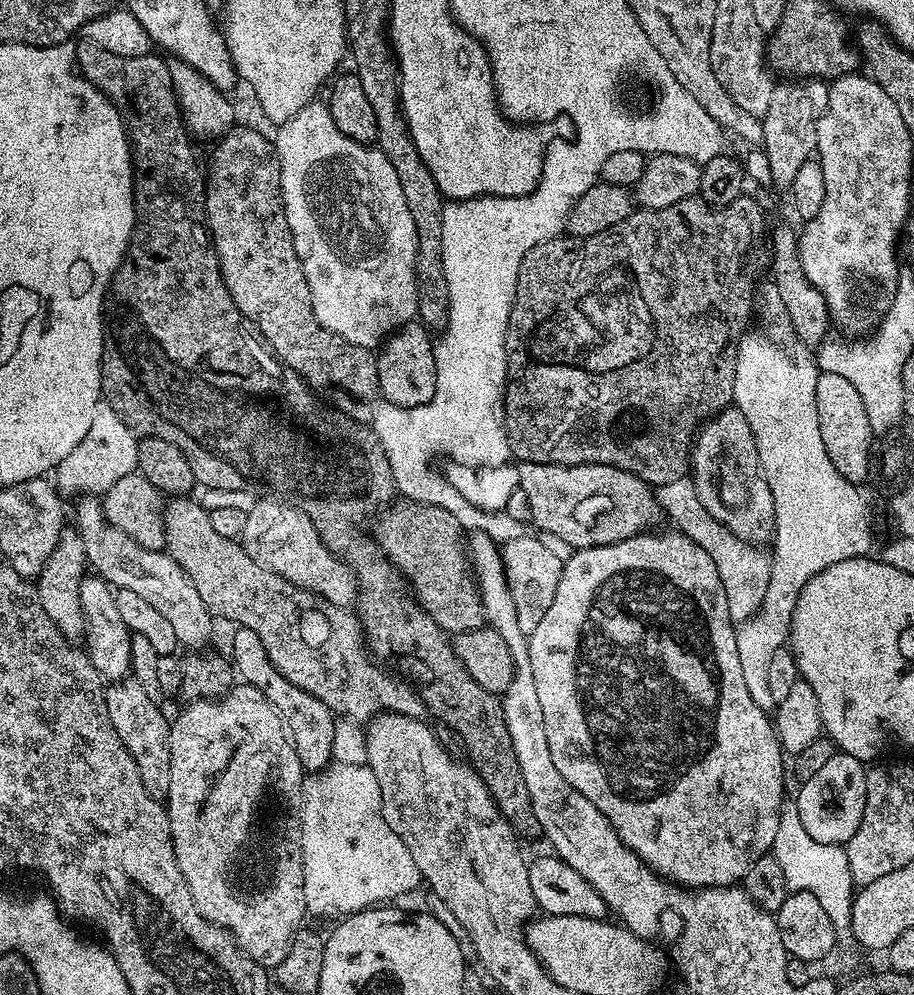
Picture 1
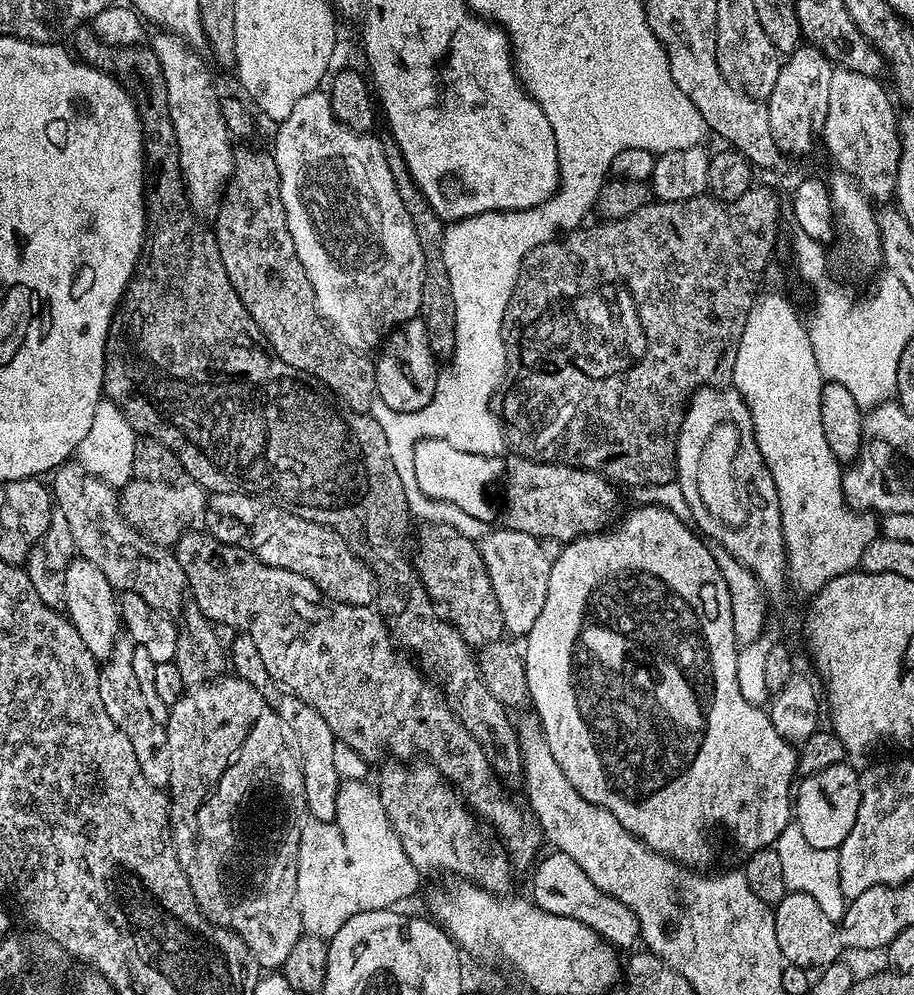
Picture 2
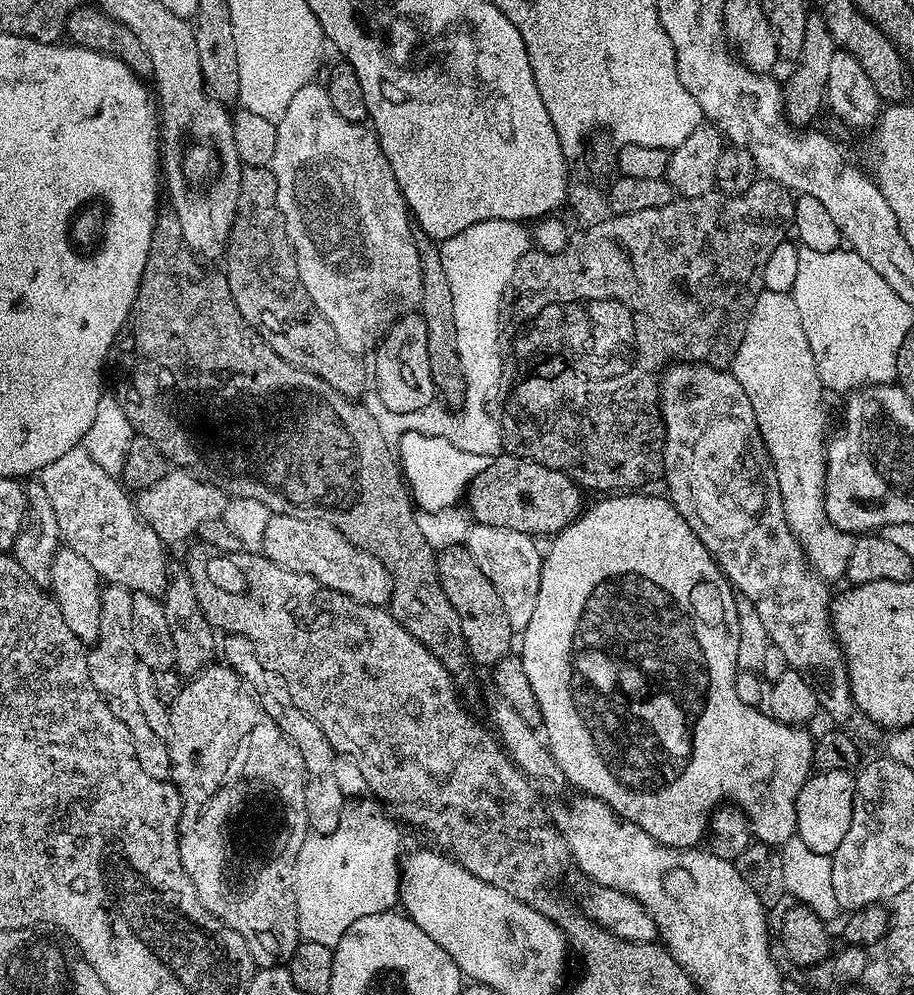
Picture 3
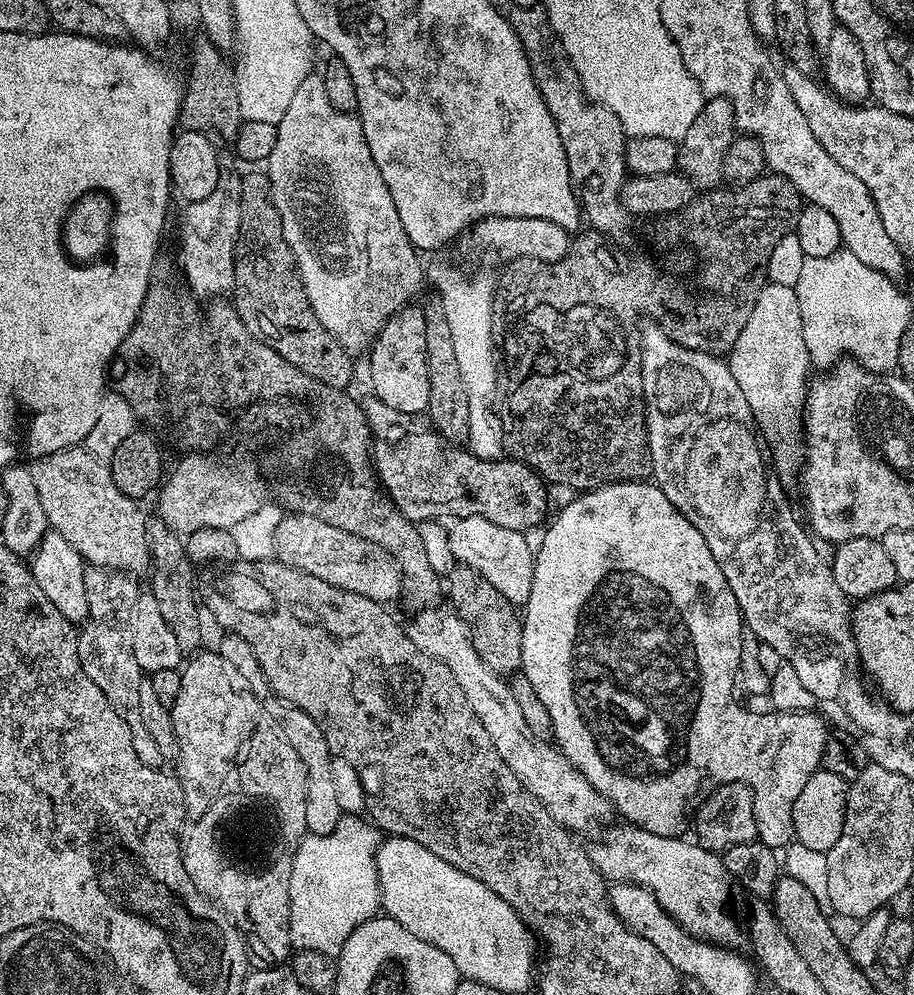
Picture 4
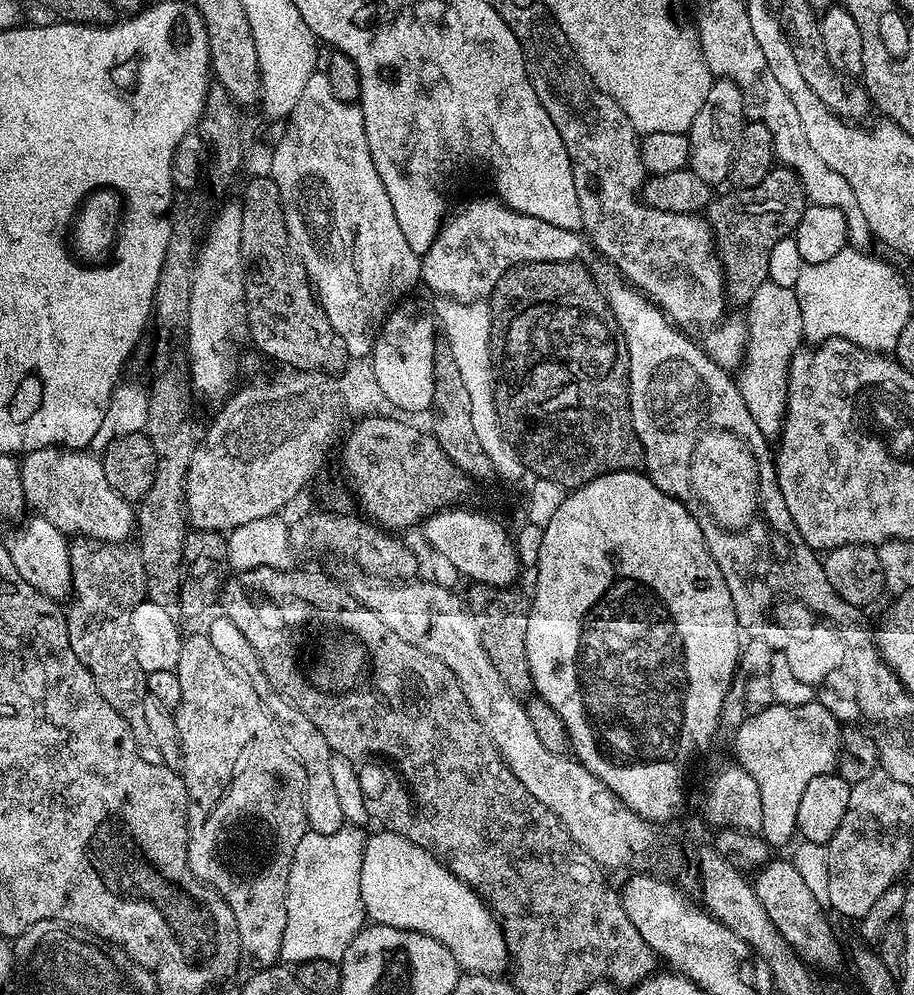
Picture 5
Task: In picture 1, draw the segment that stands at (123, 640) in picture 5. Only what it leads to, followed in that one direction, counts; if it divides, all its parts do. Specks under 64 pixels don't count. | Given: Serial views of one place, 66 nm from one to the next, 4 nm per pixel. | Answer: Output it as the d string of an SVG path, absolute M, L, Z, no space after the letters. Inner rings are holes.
M125 678L109 683L104 690L106 698L106 710L110 714L110 722L114 726L114 730L118 734L118 738L122 738L122 746L126 746L126 750L130 750L130 758L134 758L134 766L138 766L138 778L142 778L142 786L146 786L146 790L151 796L157 798L167 797L170 790L170 720L164 717L164 712L159 707L157 701L150 698L150 694L146 694L146 690L142 690L142 686L138 681Z

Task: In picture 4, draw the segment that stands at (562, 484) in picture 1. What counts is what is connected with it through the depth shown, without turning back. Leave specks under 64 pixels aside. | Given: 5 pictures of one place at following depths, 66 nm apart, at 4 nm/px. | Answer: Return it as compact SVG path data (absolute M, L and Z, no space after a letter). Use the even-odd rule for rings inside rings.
M429 435L408 436L396 443L383 441L371 449L373 467L384 491L407 520L430 520L440 514L436 512L449 512L452 518L481 516L494 526L527 533L528 528L539 529L549 515L544 477L520 460L480 460L460 446L453 447L451 460L444 453L445 445Z

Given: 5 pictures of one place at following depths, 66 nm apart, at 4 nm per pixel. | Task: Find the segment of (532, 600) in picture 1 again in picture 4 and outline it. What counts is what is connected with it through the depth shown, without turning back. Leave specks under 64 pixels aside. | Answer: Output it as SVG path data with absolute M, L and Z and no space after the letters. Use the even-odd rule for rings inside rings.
M462 516L456 525L448 528L448 546L451 556L461 565L473 568L502 598L511 604L522 606L530 598L530 586L534 582L533 545L528 545L528 536L518 530L506 530L506 526L494 526L481 516Z

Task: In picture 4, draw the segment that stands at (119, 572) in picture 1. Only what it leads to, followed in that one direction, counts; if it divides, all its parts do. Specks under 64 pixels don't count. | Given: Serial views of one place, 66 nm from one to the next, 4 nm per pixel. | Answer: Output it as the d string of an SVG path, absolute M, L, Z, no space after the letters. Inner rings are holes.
M77 446L74 448L63 448L49 456L41 456L31 465L32 477L34 478L34 486L38 489L38 500L42 502L42 510L46 510L46 518L48 519L49 529L58 534L62 534L62 538L66 538L66 542L70 542L70 546L74 546L74 550L78 550L78 554L93 568L112 568L115 572L127 572L129 574L137 574L136 572L147 573L152 563L152 555L150 554L150 546L148 545L148 522L149 517L144 516L144 512L139 507L137 501L132 500L126 494L122 494L122 490L118 490L118 486L114 486L114 478L112 477L112 469L105 461L98 459L94 454L90 454L87 448Z

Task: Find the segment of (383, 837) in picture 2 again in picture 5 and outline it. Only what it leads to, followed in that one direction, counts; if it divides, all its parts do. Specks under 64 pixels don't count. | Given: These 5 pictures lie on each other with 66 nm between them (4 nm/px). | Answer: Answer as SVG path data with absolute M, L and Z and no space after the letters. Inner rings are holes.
M345 826L329 836L309 830L304 833L302 842L298 842L298 850L294 850L288 875L286 930L282 930L280 946L279 959L285 965L299 966L311 960L339 962L346 954L350 942L354 942L361 928L365 927L364 907L360 904L360 867L365 843L365 833L355 826Z

